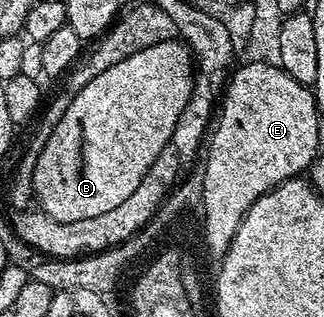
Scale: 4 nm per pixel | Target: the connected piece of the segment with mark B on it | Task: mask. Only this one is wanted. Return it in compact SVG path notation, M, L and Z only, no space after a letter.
M175 38L156 42L144 50L136 50L136 54L128 54L128 58L124 58L124 62L117 62L93 78L92 82L88 83L88 86L80 90L79 93L71 95L69 97L70 105L64 113L64 118L60 119L60 122L52 130L52 136L48 138L47 145L39 154L38 161L34 166L33 199L36 201L37 207L41 208L43 212L47 212L52 218L56 218L58 224L80 222L84 218L96 218L108 210L116 210L116 206L120 206L120 202L128 199L136 190L136 186L140 186L144 174L148 174L148 170L157 165L160 154L170 143L172 130L176 130L176 122L180 122L180 114L184 114L184 106L188 106L188 98L194 89L195 79L196 61L191 53L190 45Z

